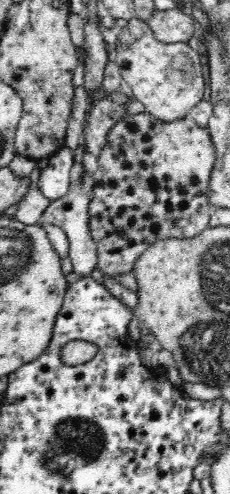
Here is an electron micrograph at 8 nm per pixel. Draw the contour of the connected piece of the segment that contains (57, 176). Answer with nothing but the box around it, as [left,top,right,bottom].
[38,148,74,201]

